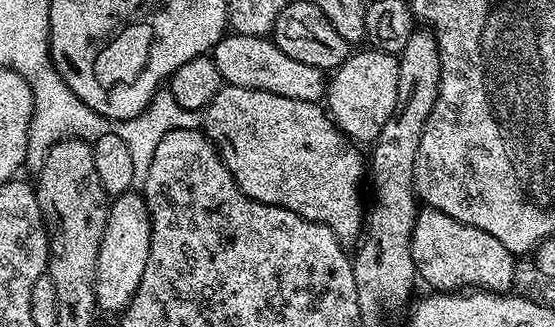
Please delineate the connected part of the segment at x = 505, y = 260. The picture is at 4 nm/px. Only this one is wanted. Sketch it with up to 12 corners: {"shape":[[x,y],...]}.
{"shape":[[421,207],[417,276],[433,291],[512,290],[495,235]]}

